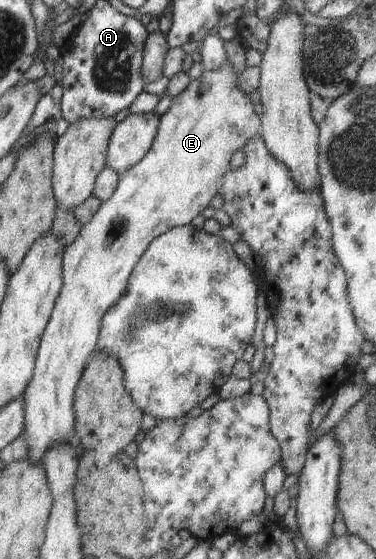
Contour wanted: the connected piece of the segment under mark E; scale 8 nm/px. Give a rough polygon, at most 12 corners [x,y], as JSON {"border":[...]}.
{"border":[[226,59],[173,97],[61,261],[24,392],[41,463],[104,313],[153,239],[190,225],[260,133]]}

